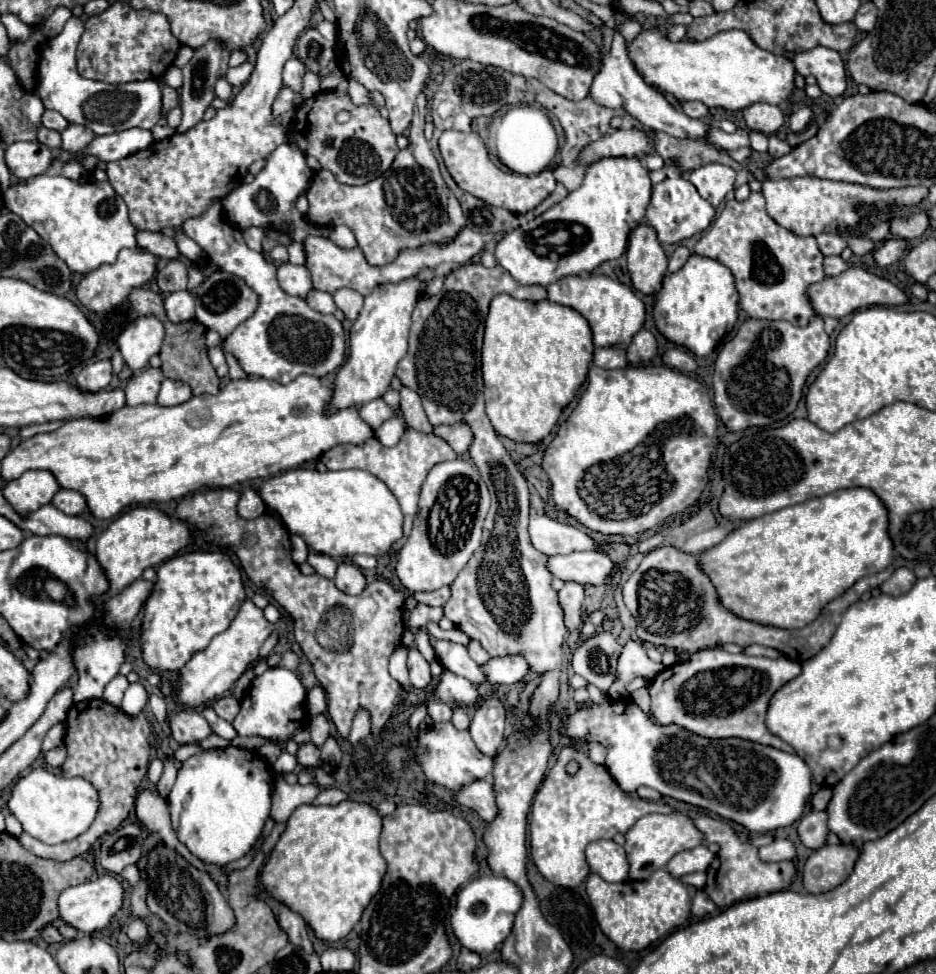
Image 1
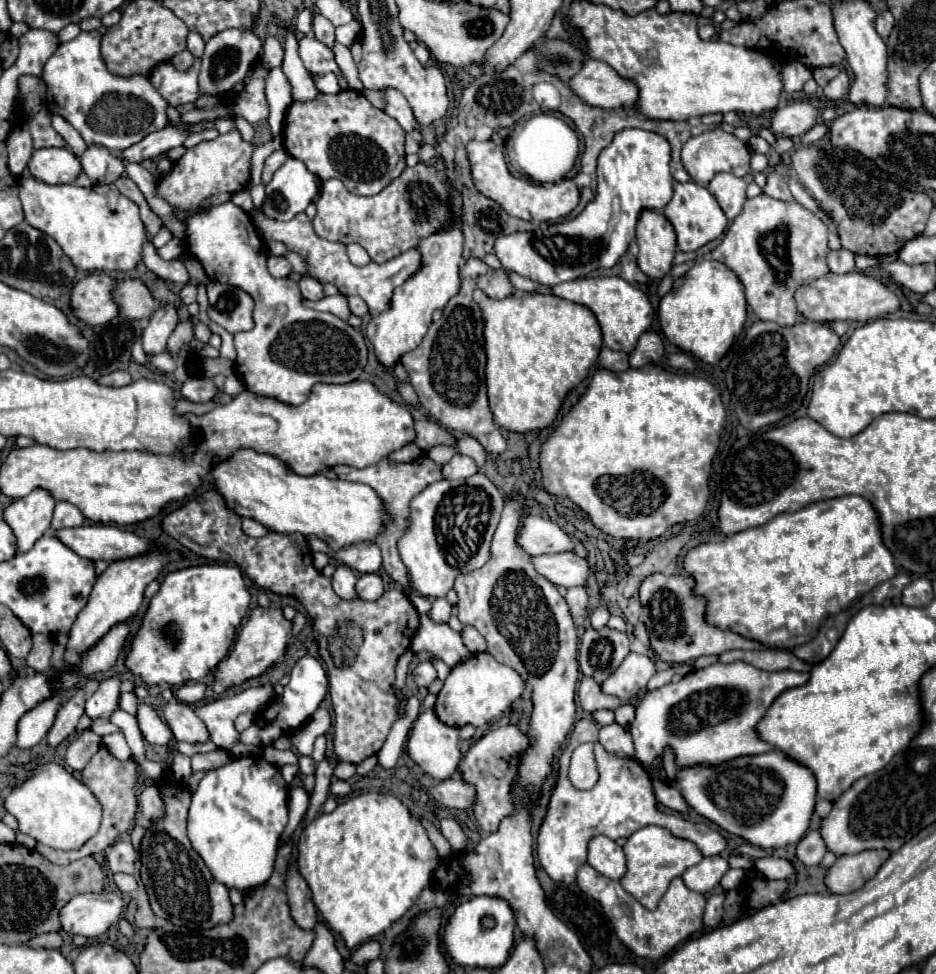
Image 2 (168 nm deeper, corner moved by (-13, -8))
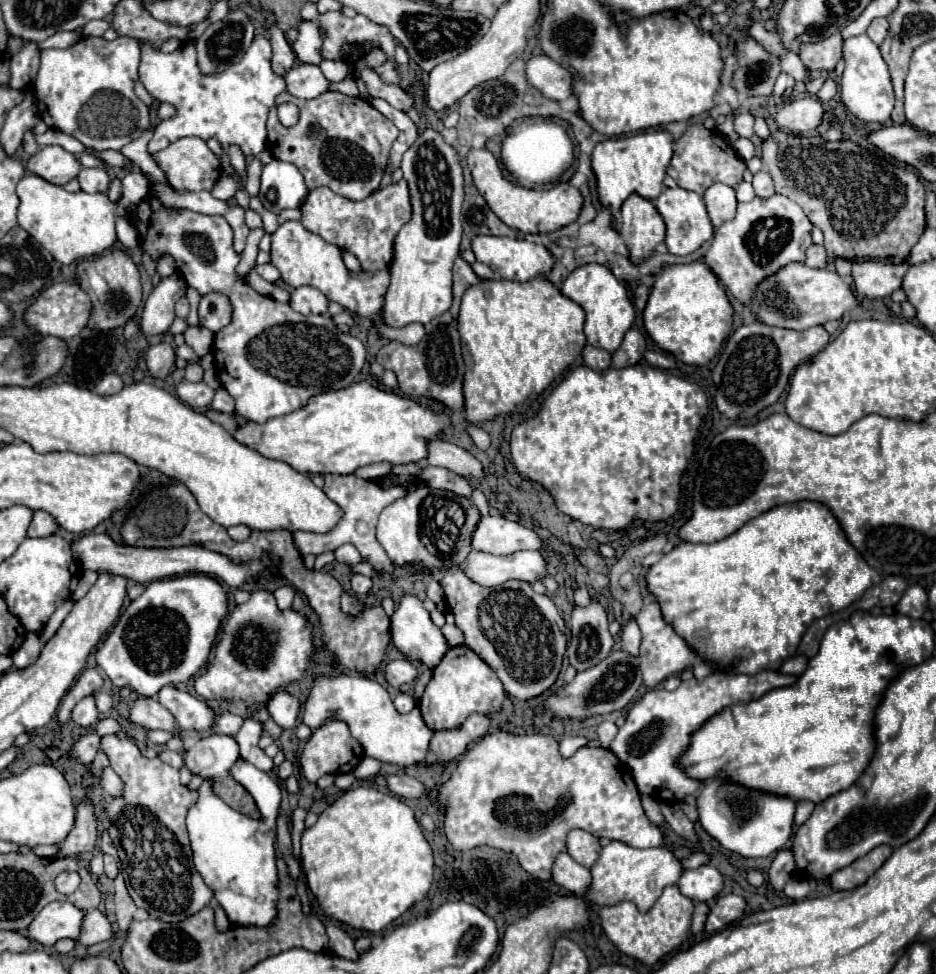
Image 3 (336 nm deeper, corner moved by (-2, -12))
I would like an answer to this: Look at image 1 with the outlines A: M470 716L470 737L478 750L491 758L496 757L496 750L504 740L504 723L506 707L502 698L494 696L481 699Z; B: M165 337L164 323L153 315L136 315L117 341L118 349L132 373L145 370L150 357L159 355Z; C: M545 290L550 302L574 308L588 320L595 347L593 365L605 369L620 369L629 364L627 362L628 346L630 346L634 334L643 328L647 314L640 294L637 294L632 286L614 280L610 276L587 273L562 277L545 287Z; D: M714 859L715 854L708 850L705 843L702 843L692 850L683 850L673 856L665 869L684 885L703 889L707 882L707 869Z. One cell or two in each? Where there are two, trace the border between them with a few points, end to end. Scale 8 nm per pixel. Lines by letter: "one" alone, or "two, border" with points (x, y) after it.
A: one
B: one
C: two, border (595, 347), (616, 346), (622, 347), (626, 351)
D: two, border (706, 871), (687, 873), (679, 879)

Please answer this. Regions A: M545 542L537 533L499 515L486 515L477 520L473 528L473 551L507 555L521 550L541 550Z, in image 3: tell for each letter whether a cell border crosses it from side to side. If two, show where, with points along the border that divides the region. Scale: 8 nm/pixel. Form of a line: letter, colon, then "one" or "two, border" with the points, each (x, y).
A: one

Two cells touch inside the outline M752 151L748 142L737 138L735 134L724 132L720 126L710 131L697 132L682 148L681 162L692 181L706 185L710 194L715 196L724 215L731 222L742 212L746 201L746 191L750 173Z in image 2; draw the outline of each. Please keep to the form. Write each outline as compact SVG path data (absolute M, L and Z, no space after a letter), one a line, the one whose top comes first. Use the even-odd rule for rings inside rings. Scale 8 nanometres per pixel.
M720 126L710 131L697 132L682 148L681 162L684 170L689 173L692 181L708 185L709 181L719 173L728 173L738 178L747 178L750 173L752 151L748 142L737 138L735 134L724 132Z
M719 173L706 185L710 194L715 196L716 203L719 203L729 222L742 212L748 183L747 178Z

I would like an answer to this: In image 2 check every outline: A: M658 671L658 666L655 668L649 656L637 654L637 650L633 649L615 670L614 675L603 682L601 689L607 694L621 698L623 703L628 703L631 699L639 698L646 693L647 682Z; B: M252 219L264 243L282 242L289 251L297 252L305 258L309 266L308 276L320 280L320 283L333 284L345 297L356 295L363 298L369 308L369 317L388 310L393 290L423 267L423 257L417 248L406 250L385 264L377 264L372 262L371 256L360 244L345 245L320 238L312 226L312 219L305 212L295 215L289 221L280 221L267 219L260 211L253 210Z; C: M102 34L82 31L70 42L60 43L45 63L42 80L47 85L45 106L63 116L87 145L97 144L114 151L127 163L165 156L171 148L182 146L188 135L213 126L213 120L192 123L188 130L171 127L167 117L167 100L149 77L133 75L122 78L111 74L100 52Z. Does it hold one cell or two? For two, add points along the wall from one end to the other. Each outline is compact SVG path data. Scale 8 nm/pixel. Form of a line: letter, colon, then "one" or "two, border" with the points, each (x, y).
A: one
B: two, border (346, 245), (345, 251), (353, 263), (365, 265), (371, 261)
C: two, border (169, 124), (162, 129), (149, 132), (139, 141), (116, 153)

